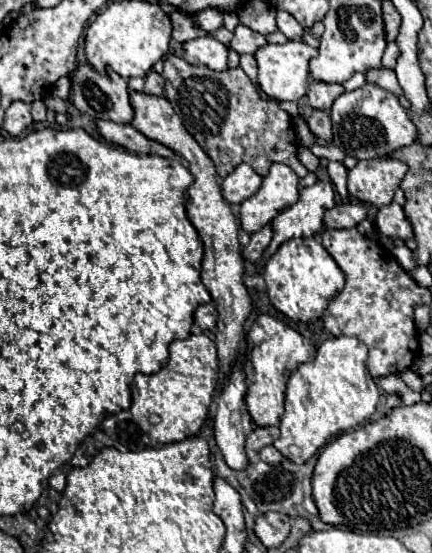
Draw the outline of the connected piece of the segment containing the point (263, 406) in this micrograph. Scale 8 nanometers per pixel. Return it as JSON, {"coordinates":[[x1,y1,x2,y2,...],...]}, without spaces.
{"coordinates":[[260,315,248,335,246,335,248,345,252,345,250,351,250,361,254,367,254,381,248,385,246,393,246,407,252,417,252,421,260,427,266,425,278,425,280,417,284,413,284,393,286,393,286,383,292,375,292,371,298,369,298,365,310,361,316,355,316,347,304,339,298,331,288,327,284,321,272,317,272,315]]}

